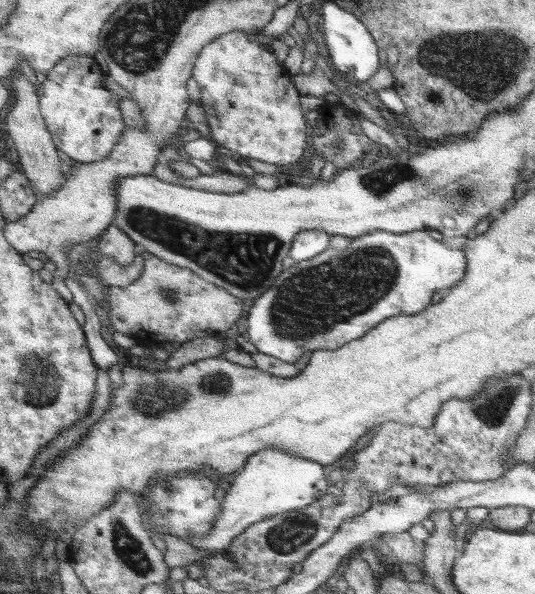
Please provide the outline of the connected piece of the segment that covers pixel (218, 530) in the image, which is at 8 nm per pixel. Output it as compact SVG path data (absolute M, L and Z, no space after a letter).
M266 448L248 458L248 462L243 469L240 469L228 483L226 493L221 500L221 510L212 522L212 527L204 537L191 537L188 542L198 550L206 550L206 552L215 553L228 548L232 541L240 536L245 529L256 524L261 520L266 520L269 516L279 514L281 512L289 512L290 510L299 510L306 508L310 504L317 502L318 498L325 496L327 490L327 478L323 474L323 465L308 458L301 458L294 454L289 454L278 448Z

